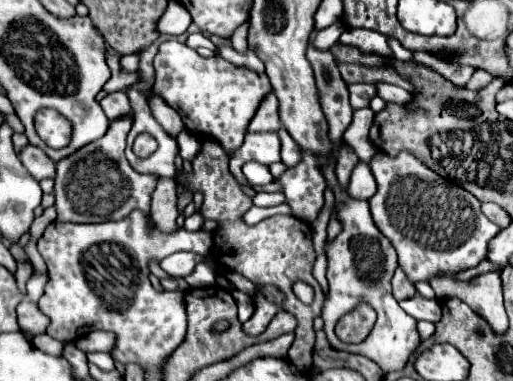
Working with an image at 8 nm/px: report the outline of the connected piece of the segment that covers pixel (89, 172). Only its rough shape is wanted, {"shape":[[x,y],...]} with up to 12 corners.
{"shape":[[132,117],[56,163],[58,221],[150,217],[158,177],[130,169]]}

